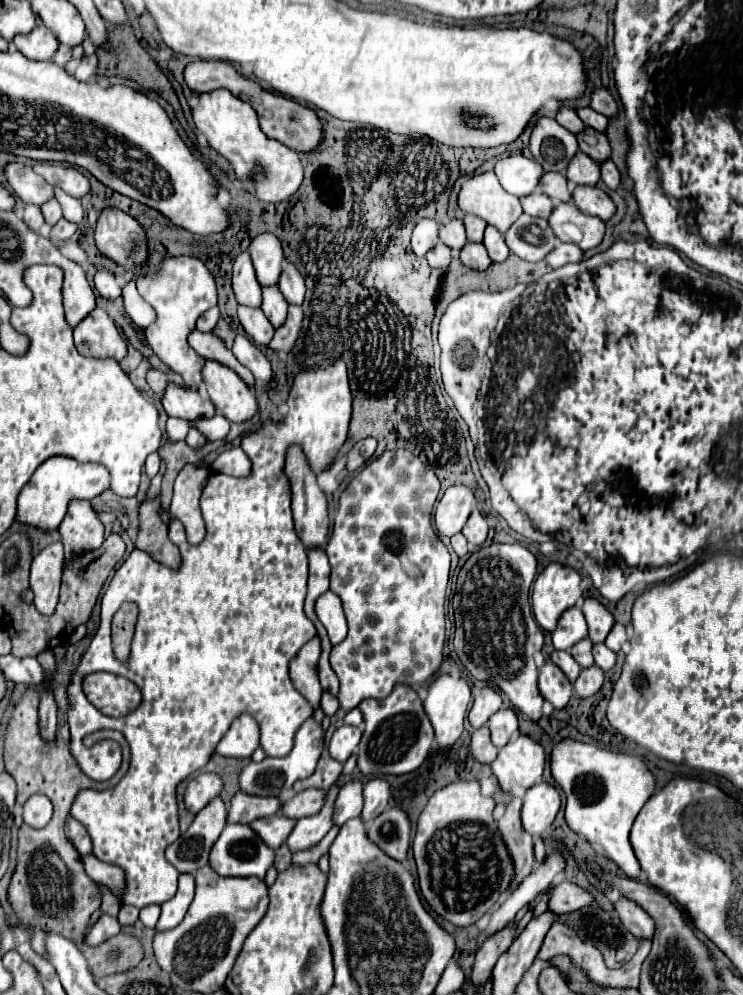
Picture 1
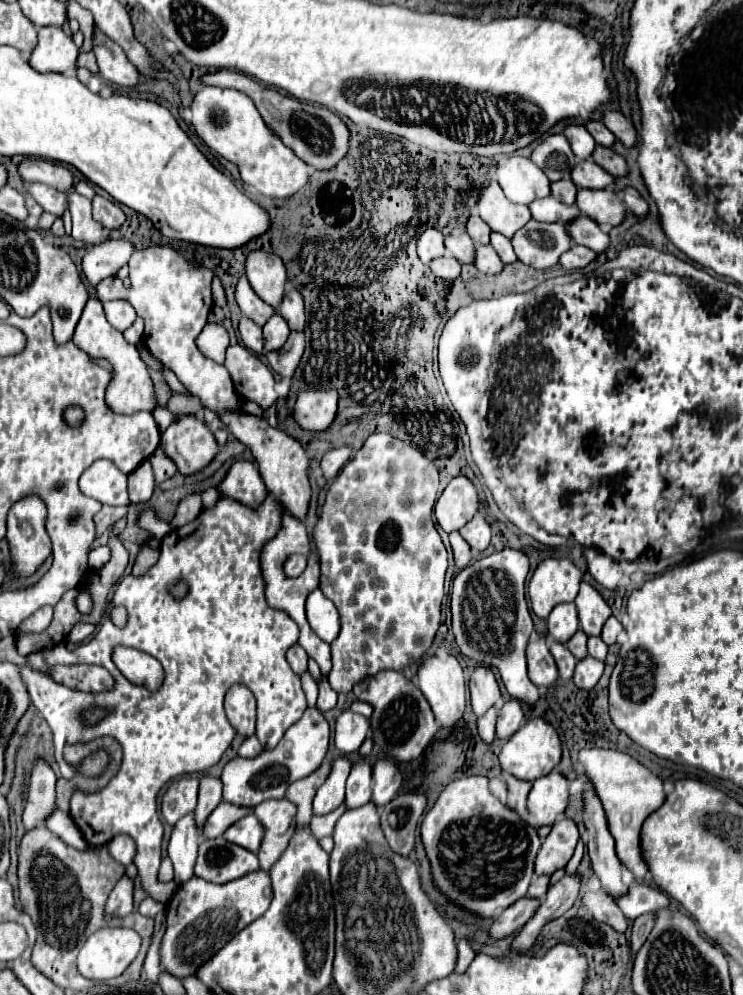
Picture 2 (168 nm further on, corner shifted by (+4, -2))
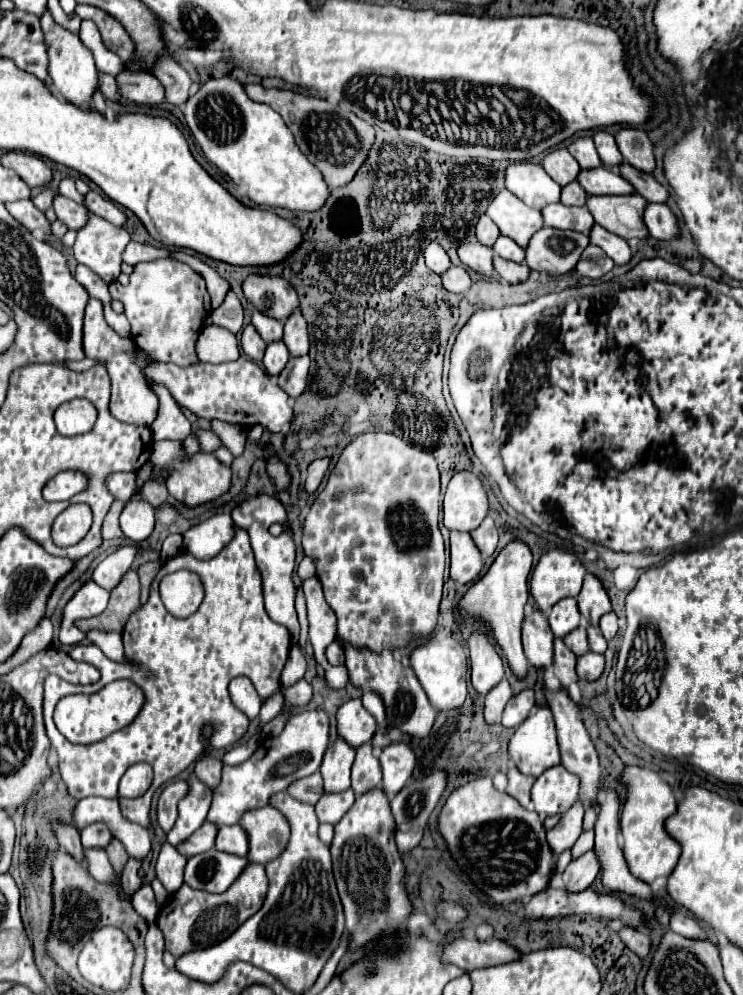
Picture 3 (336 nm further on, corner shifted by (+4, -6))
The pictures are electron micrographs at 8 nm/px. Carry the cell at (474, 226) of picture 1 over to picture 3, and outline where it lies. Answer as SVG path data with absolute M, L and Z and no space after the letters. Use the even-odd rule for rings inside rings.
M483 215L483 217L479 219L479 223L477 223L477 239L479 239L483 245L493 247L493 243L497 241L499 235L501 235L499 227L497 227L487 215Z

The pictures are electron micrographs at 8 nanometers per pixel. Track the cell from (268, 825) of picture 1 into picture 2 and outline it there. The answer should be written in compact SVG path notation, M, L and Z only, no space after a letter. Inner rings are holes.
M247 815L243 819L239 819L235 825L231 825L223 837L235 845L241 845L245 849L249 849L251 853L259 851L259 843L263 841L263 825L259 823L259 819L255 819L255 815Z

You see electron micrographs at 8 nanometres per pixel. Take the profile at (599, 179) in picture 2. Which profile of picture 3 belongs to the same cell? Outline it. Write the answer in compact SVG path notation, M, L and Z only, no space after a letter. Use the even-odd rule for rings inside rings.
M595 167L581 171L577 181L589 195L631 195L635 187L621 177L619 171L607 167Z

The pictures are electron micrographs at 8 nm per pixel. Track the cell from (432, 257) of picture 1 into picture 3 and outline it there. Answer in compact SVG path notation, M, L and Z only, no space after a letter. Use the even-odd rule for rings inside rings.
M463 267L447 269L447 273L443 275L443 285L451 293L467 293L471 287L471 279L469 279L467 269L463 269Z

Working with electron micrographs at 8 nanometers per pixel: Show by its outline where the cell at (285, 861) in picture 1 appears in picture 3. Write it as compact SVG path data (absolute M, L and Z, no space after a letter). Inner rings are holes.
M313 773L309 777L303 777L295 783L291 783L291 787L287 789L291 797L303 801L303 803L311 803L315 805L319 801L319 797L325 793L323 791L323 779L321 779L321 773Z

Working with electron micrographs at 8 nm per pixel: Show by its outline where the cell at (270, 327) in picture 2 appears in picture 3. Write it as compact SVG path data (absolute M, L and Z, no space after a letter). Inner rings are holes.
M275 341L275 343L267 345L265 357L263 357L263 367L271 377L277 377L285 369L287 361L289 361L289 351L283 341Z

